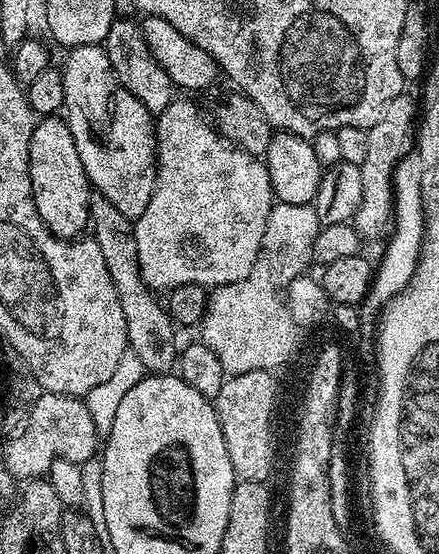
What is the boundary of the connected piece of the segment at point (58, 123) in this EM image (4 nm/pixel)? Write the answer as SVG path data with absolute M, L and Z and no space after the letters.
M61 115L43 116L32 130L32 142L28 146L28 170L32 178L32 198L44 226L61 240L73 240L87 231L90 223L90 194L92 185L85 174L80 153L73 141L72 130Z

